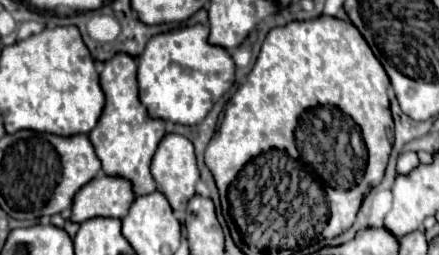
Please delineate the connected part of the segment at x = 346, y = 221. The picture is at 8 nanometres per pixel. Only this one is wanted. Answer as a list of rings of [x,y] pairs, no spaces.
[[[319,16],[271,28],[247,82],[227,102],[219,128],[205,152],[205,164],[213,172],[217,186],[221,186],[221,200],[229,194],[229,186],[245,168],[245,162],[251,162],[257,154],[267,154],[269,150],[285,150],[287,154],[293,154],[293,150],[297,150],[293,142],[293,126],[297,126],[301,110],[333,104],[355,120],[369,150],[369,162],[361,182],[349,190],[325,186],[329,222],[325,222],[321,238],[333,238],[345,232],[355,222],[363,198],[385,176],[393,148],[393,116],[387,96],[389,86],[391,82],[385,68],[377,62],[369,44],[349,20]]]

